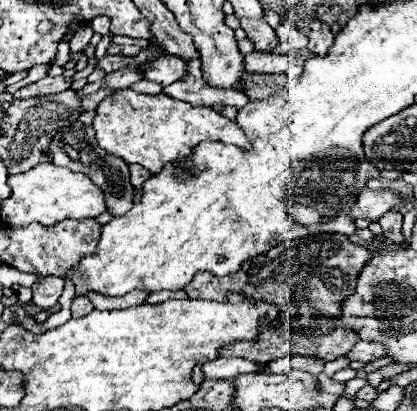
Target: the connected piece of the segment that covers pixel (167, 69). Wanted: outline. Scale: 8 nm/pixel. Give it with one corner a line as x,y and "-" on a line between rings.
167,54
145,66
145,80
157,82
161,86
169,86
185,74
185,68
187,68
185,60
181,60
179,56

